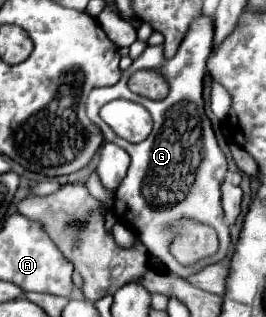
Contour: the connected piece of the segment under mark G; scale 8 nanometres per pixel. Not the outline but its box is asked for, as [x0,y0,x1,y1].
[86,16,230,278]

